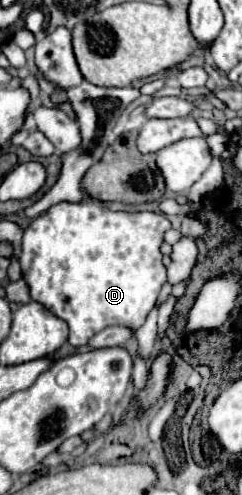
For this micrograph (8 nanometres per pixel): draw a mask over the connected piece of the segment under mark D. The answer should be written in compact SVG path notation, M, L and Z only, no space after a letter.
M84 192L82 202L58 202L42 216L36 216L24 230L20 254L22 278L30 288L32 300L44 304L68 324L68 342L76 348L86 346L94 334L108 326L128 326L136 332L154 308L160 288L166 282L160 246L168 228L170 222L162 212L114 212Z

